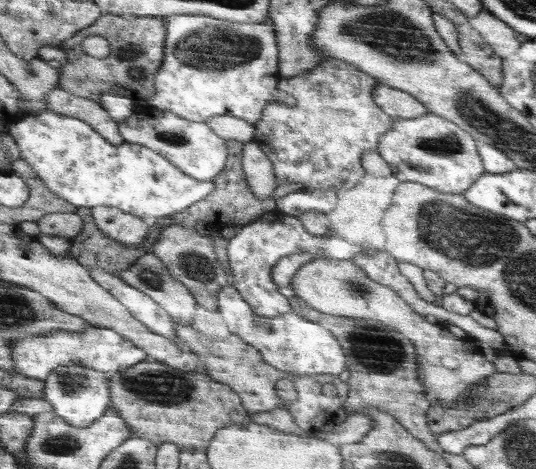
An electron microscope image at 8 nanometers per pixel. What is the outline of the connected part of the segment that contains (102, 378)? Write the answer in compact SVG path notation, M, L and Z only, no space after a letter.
M77 363L73 366L61 366L57 372L49 376L49 379L46 379L46 399L56 407L55 412L70 422L71 426L87 428L101 419L110 409L111 376L111 373L95 372Z

